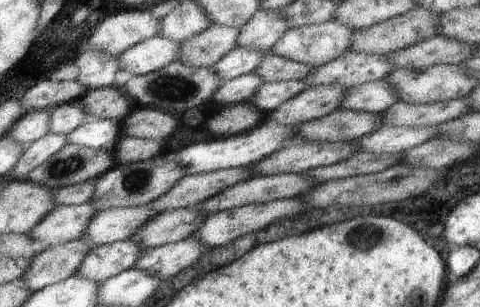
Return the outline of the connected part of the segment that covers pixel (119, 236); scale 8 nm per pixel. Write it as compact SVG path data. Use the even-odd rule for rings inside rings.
M148 206L114 208L98 212L86 226L81 239L94 249L129 238L141 225L154 217Z

